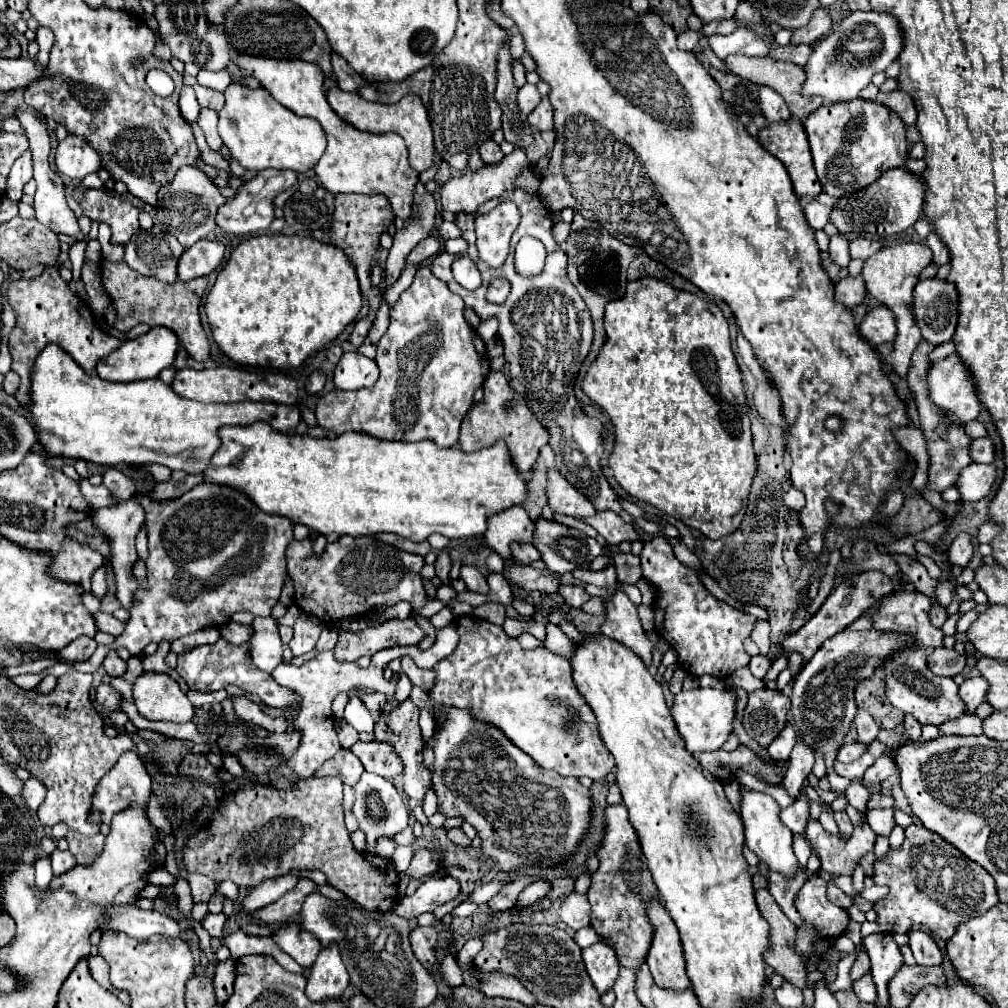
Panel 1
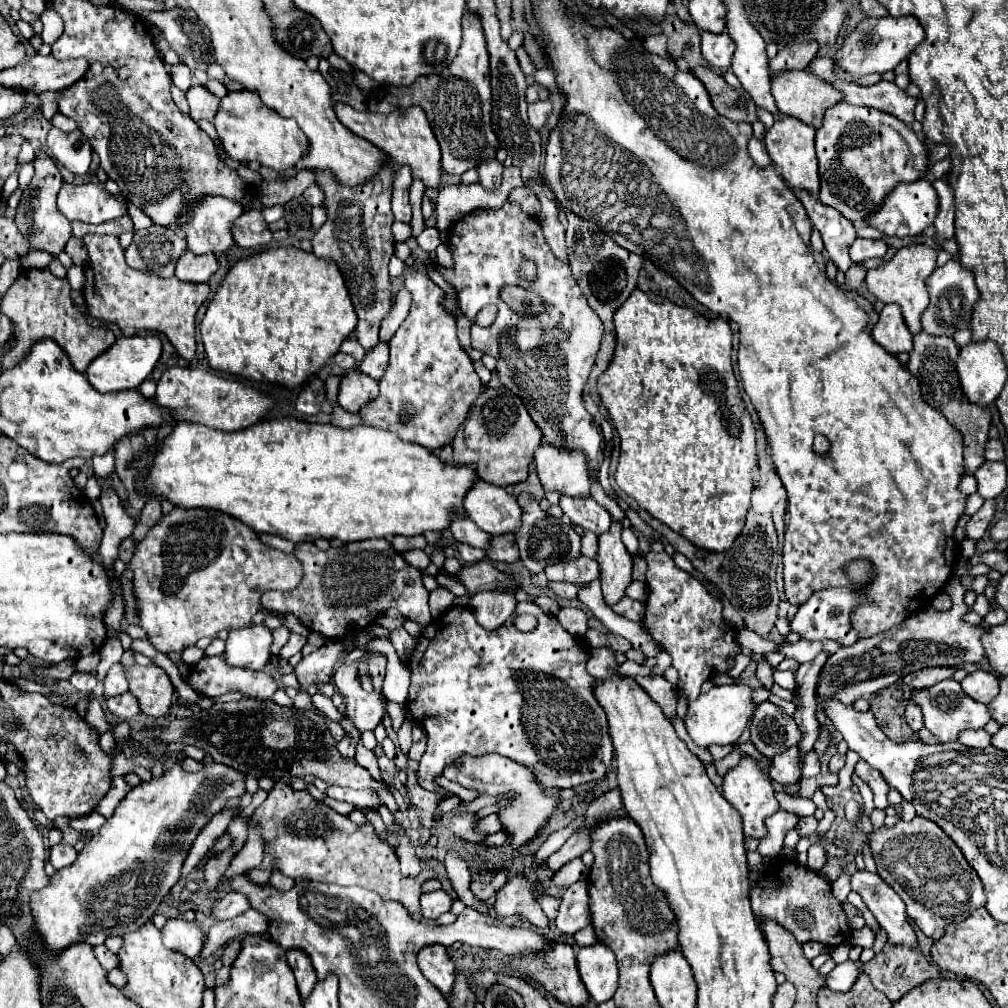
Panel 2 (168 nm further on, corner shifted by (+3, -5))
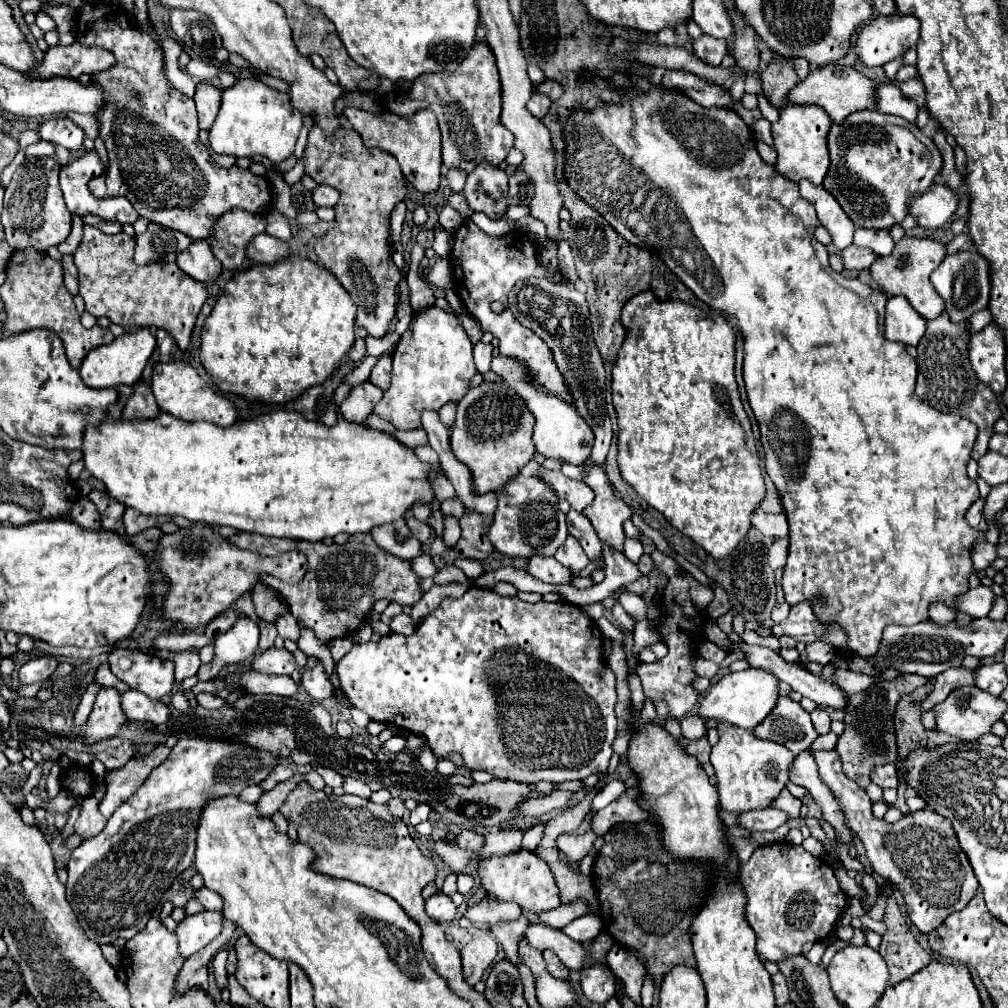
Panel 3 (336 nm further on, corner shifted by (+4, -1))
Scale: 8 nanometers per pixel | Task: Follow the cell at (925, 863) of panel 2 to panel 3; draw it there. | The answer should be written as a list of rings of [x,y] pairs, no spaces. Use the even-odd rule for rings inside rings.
[[[835,750],[831,752],[811,752],[817,766],[819,776],[829,784],[841,806],[845,806],[845,814],[849,814],[849,824],[853,832],[865,846],[867,858],[877,874],[887,878],[905,898],[905,906],[911,922],[925,934],[935,930],[949,914],[963,910],[967,902],[977,892],[977,878],[973,868],[959,848],[957,836],[951,828],[951,822],[937,812],[925,808],[919,812],[911,812],[895,824],[887,824],[885,820],[877,820],[871,814],[871,800],[865,790],[857,788],[853,780],[849,780],[841,770],[841,760]]]

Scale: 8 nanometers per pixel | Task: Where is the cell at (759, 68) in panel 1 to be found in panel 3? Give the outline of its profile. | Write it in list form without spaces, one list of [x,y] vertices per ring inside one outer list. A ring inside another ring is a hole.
[[[829,64],[821,66],[809,72],[809,76],[799,82],[789,92],[789,102],[797,104],[817,104],[821,106],[835,124],[841,124],[849,114],[861,112],[861,110],[875,110],[875,82],[865,78],[859,70],[841,66],[841,64]]]

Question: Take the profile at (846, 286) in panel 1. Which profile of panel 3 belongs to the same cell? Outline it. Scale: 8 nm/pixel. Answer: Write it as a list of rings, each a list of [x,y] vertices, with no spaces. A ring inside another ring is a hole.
[[[851,244],[841,252],[841,258],[845,262],[845,268],[863,270],[863,268],[869,268],[873,264],[875,254],[869,248],[859,248],[859,246]]]

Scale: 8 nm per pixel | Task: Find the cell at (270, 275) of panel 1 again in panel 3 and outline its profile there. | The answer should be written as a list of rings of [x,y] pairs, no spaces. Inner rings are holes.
[[[297,254],[271,264],[271,266],[263,266],[257,264],[245,272],[237,272],[225,286],[225,294],[217,300],[213,312],[207,316],[203,332],[201,332],[201,364],[205,368],[205,372],[209,374],[209,378],[213,380],[213,384],[221,390],[221,392],[231,392],[237,396],[243,396],[249,402],[263,402],[263,404],[285,404],[289,400],[295,400],[297,396],[301,396],[301,392],[305,392],[307,388],[313,388],[317,384],[323,384],[341,364],[341,358],[351,350],[353,342],[355,342],[355,312],[357,306],[351,300],[351,296],[341,288],[341,284],[337,284],[337,280],[333,280],[333,276],[329,276],[329,270],[321,264],[311,262],[309,258],[301,258]]]

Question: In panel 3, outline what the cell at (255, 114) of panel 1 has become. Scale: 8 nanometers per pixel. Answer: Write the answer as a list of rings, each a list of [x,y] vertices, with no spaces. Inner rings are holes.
[[[243,78],[223,90],[219,114],[209,128],[209,144],[217,154],[265,156],[277,164],[293,154],[301,126],[301,112],[291,104],[289,94],[273,90],[257,78]]]

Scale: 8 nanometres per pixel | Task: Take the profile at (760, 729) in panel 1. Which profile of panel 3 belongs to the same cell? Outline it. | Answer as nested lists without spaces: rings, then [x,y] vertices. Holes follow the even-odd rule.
[[[781,696],[777,708],[753,732],[765,740],[785,744],[795,756],[809,750],[819,736],[809,712],[789,696]]]

